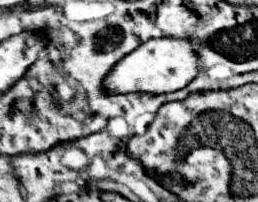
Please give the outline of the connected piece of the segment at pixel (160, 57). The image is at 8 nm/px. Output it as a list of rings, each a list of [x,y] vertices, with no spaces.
[[[152,39],[142,43],[138,49],[120,59],[112,71],[104,77],[102,89],[108,95],[128,95],[128,93],[148,93],[148,95],[164,95],[174,93],[186,87],[198,75],[196,53],[192,53],[192,43],[184,39]]]

